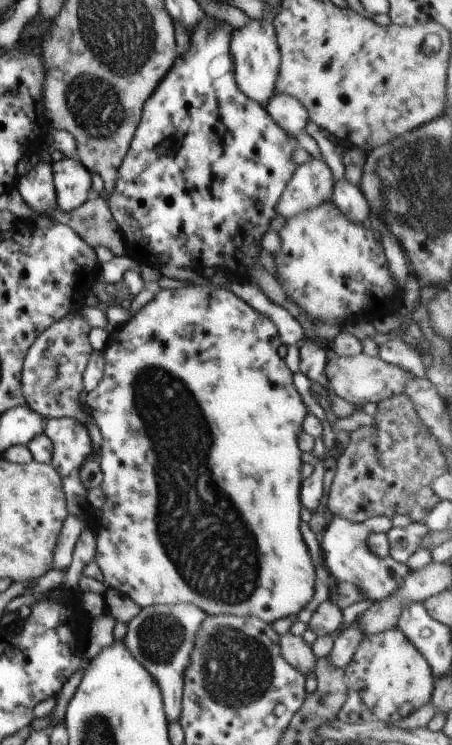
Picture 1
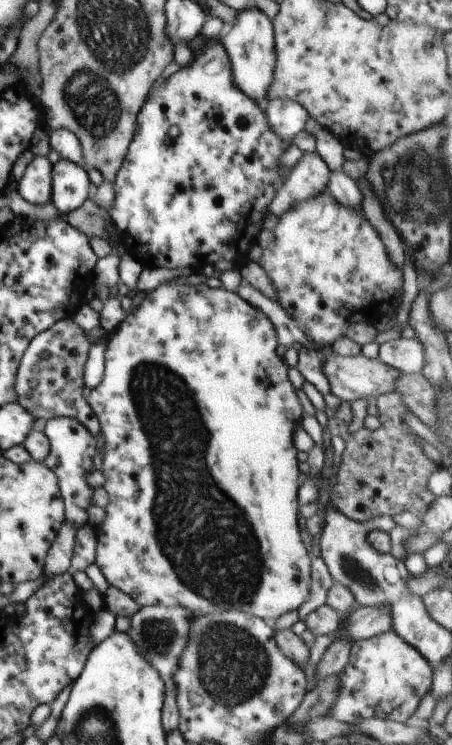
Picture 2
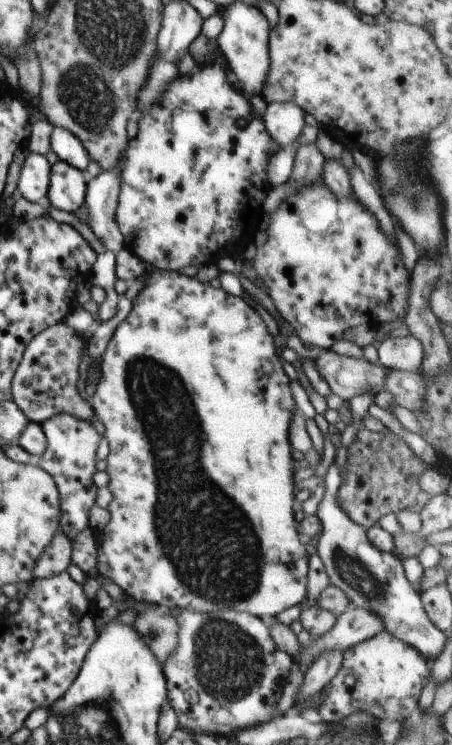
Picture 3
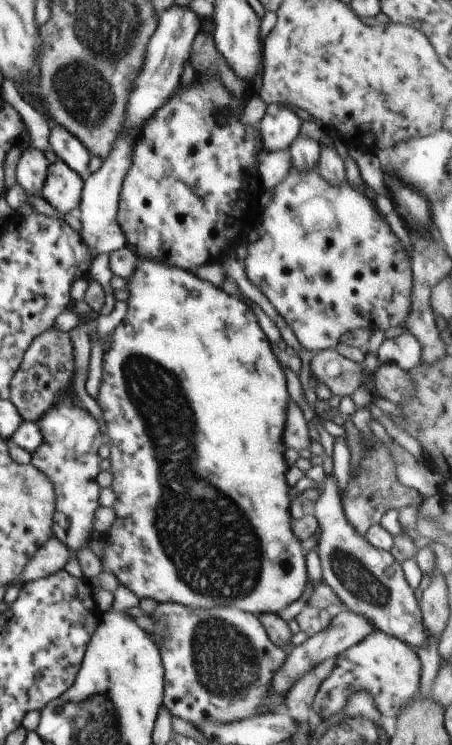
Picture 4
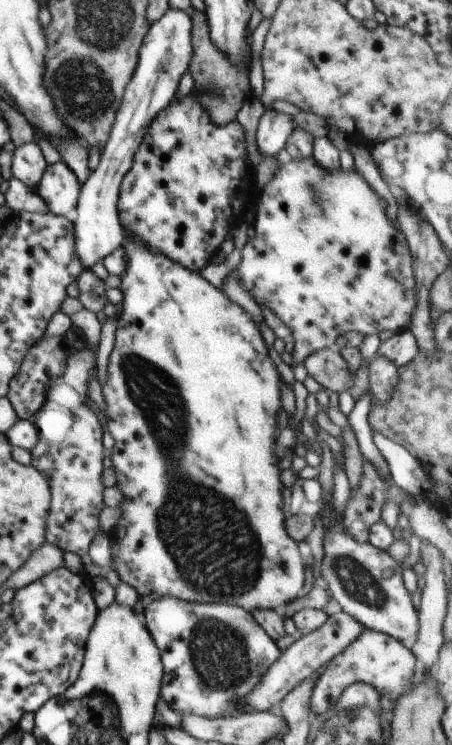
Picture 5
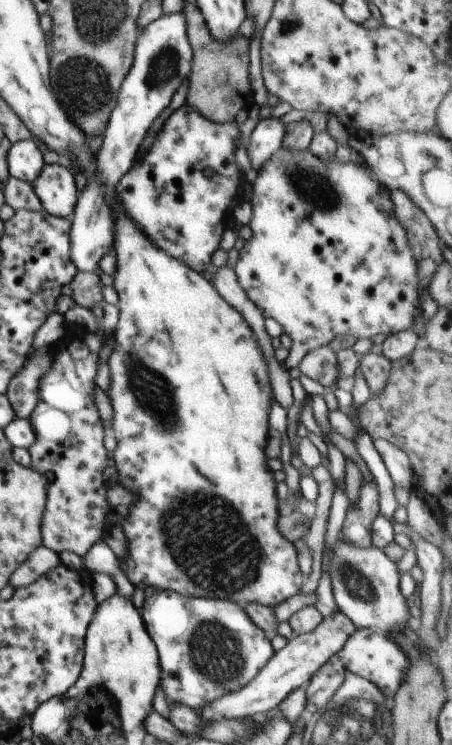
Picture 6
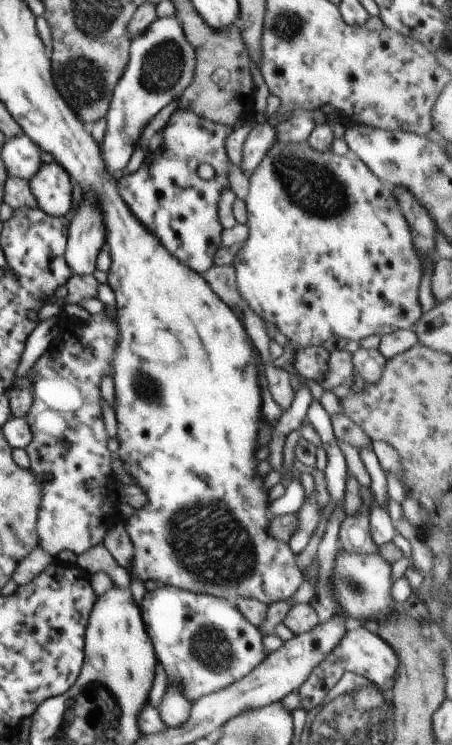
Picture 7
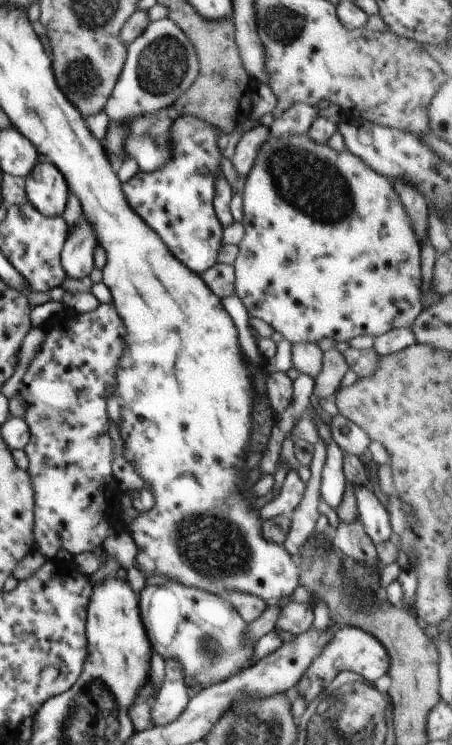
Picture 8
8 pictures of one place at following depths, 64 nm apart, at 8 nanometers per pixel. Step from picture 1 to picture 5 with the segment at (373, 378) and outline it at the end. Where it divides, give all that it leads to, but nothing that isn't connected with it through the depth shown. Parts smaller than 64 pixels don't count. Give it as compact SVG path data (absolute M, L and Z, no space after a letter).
M338 347L318 350L310 354L303 364L308 376L320 383L329 393L350 392L352 377L356 373L352 373L346 360L341 358Z

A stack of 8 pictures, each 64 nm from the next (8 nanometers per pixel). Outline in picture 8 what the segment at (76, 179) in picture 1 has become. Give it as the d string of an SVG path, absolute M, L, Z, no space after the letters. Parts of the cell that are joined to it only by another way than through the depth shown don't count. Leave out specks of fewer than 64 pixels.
M50 162L36 164L25 179L28 203L42 216L58 217L68 203L68 184L60 170Z

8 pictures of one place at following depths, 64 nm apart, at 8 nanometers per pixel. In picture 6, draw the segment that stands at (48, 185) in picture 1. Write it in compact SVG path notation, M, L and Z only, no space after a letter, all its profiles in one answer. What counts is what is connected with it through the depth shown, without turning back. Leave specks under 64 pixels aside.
M20 140L11 144L7 152L8 170L10 177L32 183L45 166L42 152L33 140Z

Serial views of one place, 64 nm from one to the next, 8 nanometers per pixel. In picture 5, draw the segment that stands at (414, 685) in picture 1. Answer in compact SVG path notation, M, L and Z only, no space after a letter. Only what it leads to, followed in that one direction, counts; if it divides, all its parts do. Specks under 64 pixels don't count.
M362 630L362 634L358 634L343 652L334 656L322 669L320 678L312 688L310 710L323 719L334 717L333 707L342 691L354 682L364 682L378 691L382 698L382 711L394 713L391 704L415 684L415 669L416 658L401 641L379 631Z

